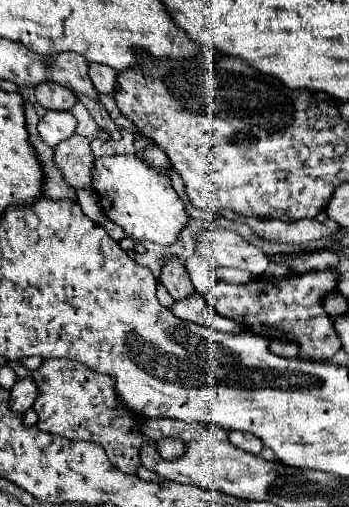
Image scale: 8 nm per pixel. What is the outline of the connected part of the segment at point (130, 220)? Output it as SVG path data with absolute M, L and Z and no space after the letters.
M135 153L97 159L93 167L93 189L101 199L103 213L137 241L173 245L191 221L183 199L171 185L171 177L155 171Z

